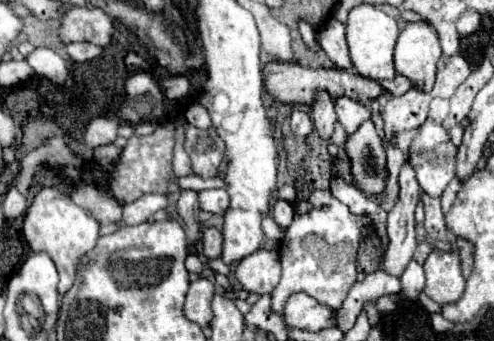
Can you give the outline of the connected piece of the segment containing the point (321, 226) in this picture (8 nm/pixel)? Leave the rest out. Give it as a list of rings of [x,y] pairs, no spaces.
[[[312,191],[310,199],[312,211],[306,215],[296,215],[292,225],[286,231],[286,237],[280,241],[280,259],[282,259],[282,279],[272,291],[272,311],[283,314],[287,299],[292,293],[303,291],[314,297],[320,305],[328,307],[330,311],[338,311],[342,301],[346,299],[348,291],[356,283],[356,251],[362,239],[364,227],[370,227],[368,217],[358,217],[348,211],[344,203],[340,203],[330,191]]]

